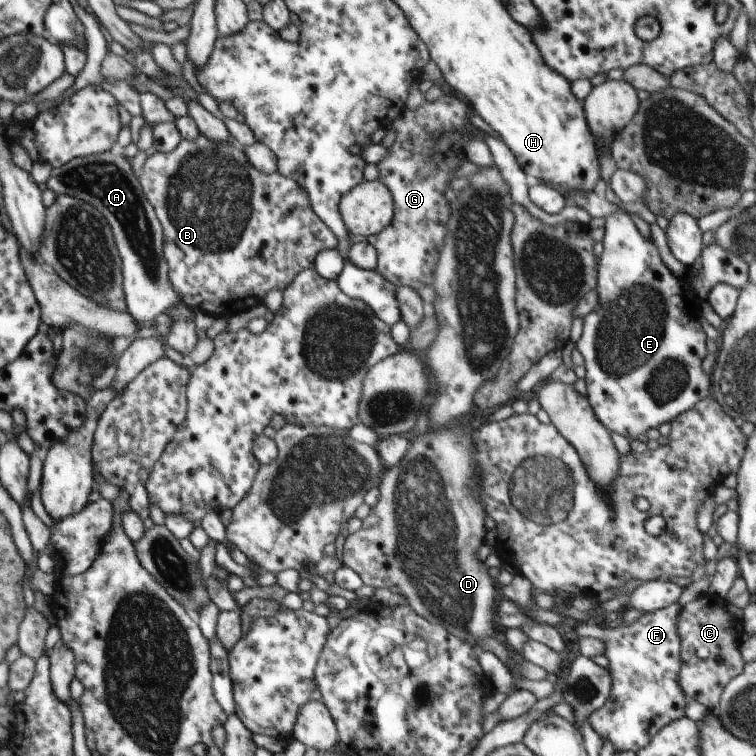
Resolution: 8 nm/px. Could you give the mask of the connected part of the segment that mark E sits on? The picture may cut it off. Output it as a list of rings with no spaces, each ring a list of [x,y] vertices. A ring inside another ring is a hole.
[[[624,211],[614,212],[605,219],[605,234],[603,239],[603,252],[600,256],[600,264],[597,268],[596,292],[598,292],[598,306],[592,312],[589,312],[584,318],[584,328],[580,340],[575,342],[575,348],[584,357],[584,366],[586,368],[586,394],[590,406],[593,408],[598,420],[609,430],[624,436],[624,438],[638,438],[640,434],[645,434],[649,428],[658,428],[664,422],[670,422],[677,416],[684,414],[687,410],[694,408],[700,400],[709,396],[711,391],[711,374],[707,374],[702,369],[702,360],[707,354],[706,333],[700,325],[699,315],[701,302],[695,296],[689,299],[686,293],[686,286],[682,284],[680,277],[677,277],[666,267],[662,261],[658,248],[653,240],[646,240],[643,233],[638,230],[636,224],[630,215]]]

